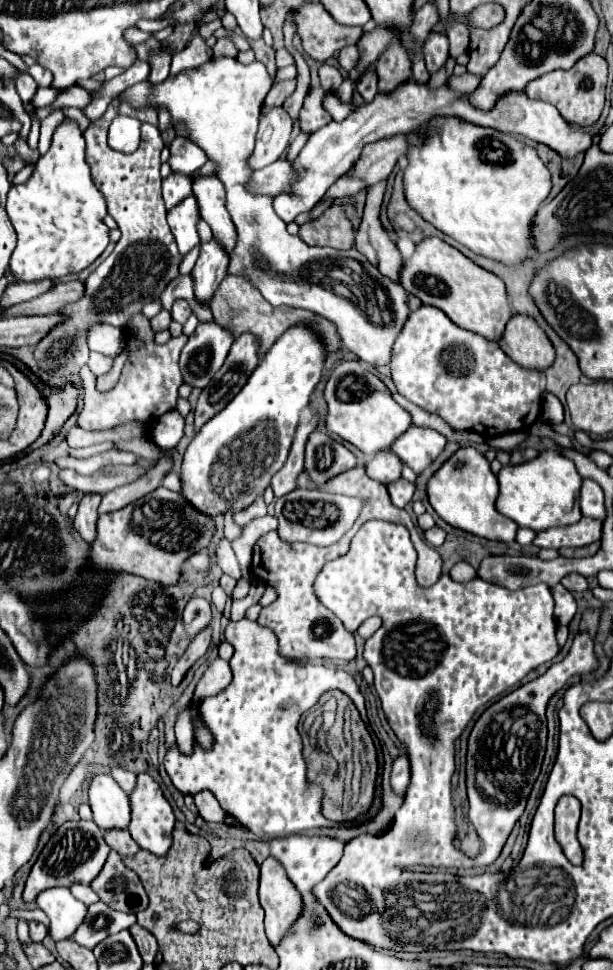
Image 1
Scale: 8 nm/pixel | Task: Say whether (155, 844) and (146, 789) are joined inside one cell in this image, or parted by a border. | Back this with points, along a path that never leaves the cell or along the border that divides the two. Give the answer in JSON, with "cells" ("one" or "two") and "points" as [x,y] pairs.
{"cells":"one","points":[[148,817]]}

